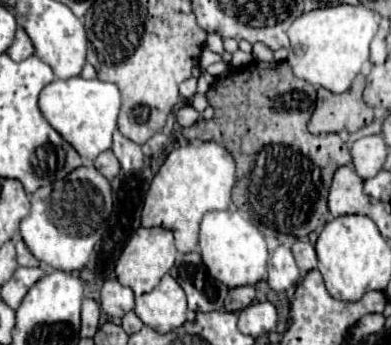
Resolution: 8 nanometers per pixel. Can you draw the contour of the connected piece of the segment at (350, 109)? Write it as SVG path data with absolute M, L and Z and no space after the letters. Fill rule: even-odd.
M359 75L347 93L335 95L327 89L317 91L317 107L309 121L309 131L319 133L341 133L357 131L373 121L373 109L361 99L365 77Z

